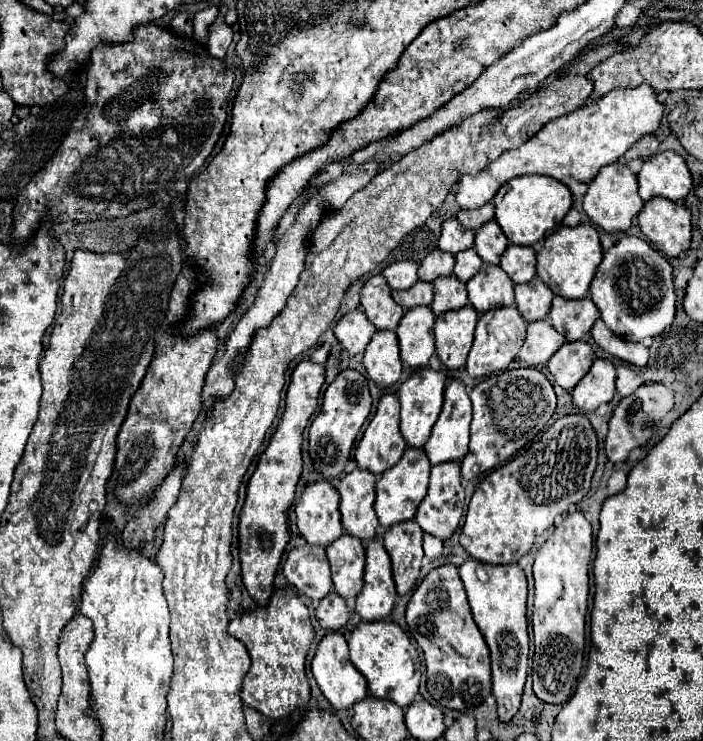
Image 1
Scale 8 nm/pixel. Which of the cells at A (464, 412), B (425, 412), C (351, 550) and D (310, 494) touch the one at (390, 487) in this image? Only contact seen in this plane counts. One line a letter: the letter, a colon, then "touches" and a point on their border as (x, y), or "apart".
A: touches (427, 456)
B: touches (415, 447)
C: apart
D: apart

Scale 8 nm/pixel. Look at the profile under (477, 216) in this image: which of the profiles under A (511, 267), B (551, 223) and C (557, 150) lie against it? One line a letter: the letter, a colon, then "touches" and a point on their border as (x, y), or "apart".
A: apart
B: touches (494, 209)
C: touches (477, 207)

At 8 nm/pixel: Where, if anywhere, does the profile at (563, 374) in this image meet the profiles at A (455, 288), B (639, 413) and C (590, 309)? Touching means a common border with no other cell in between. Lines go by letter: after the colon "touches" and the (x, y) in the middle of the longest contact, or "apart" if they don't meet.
A: apart
B: apart
C: touches (577, 340)

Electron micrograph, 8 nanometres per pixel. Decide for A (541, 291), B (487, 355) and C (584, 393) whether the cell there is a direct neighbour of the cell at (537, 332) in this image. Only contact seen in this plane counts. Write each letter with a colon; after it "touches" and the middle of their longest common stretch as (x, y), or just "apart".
A: touches (537, 320)
B: touches (523, 341)
C: apart

